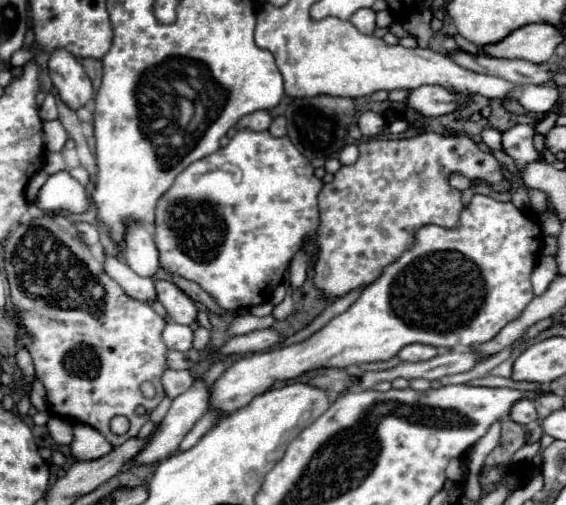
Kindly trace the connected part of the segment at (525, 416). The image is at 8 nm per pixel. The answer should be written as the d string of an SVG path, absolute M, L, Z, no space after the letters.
M523 398L523 400L519 400L519 402L513 404L509 418L513 422L521 424L521 426L527 426L527 424L537 422L537 410L535 410L535 406L533 406L533 402L529 398Z

